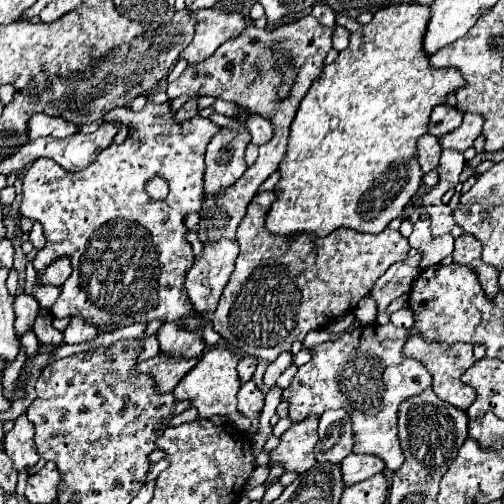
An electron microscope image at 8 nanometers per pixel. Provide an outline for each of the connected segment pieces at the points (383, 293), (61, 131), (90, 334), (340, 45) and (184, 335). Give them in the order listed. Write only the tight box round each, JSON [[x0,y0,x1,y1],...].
[[370,252,422,314],[28,114,76,138],[64,318,96,344],[332,26,350,52],[156,324,204,358]]

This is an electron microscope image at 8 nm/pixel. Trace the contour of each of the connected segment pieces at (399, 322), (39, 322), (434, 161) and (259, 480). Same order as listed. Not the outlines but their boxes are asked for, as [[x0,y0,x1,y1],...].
[[390,307,414,329],[32,308,63,345],[416,134,440,172],[245,466,269,491]]

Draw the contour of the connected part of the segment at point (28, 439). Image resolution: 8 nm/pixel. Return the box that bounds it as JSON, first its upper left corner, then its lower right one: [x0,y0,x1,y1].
[4,414,40,472]

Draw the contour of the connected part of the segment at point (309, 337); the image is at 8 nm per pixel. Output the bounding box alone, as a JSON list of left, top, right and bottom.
[302,329,341,349]

